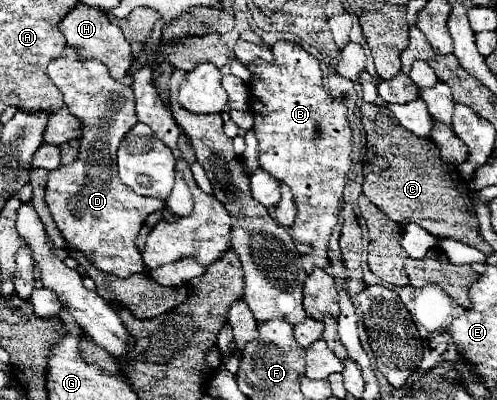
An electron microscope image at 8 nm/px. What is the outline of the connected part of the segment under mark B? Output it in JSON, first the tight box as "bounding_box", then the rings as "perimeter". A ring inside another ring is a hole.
{"bounding_box":[246,41,354,251],"perimeter":[[[278,41],[270,51],[274,55],[272,63],[254,59],[246,65],[250,73],[250,113],[256,119],[254,135],[260,149],[260,167],[292,189],[296,205],[292,237],[298,243],[328,251],[352,167],[354,145],[348,107],[324,89],[318,59],[298,43]]]}

